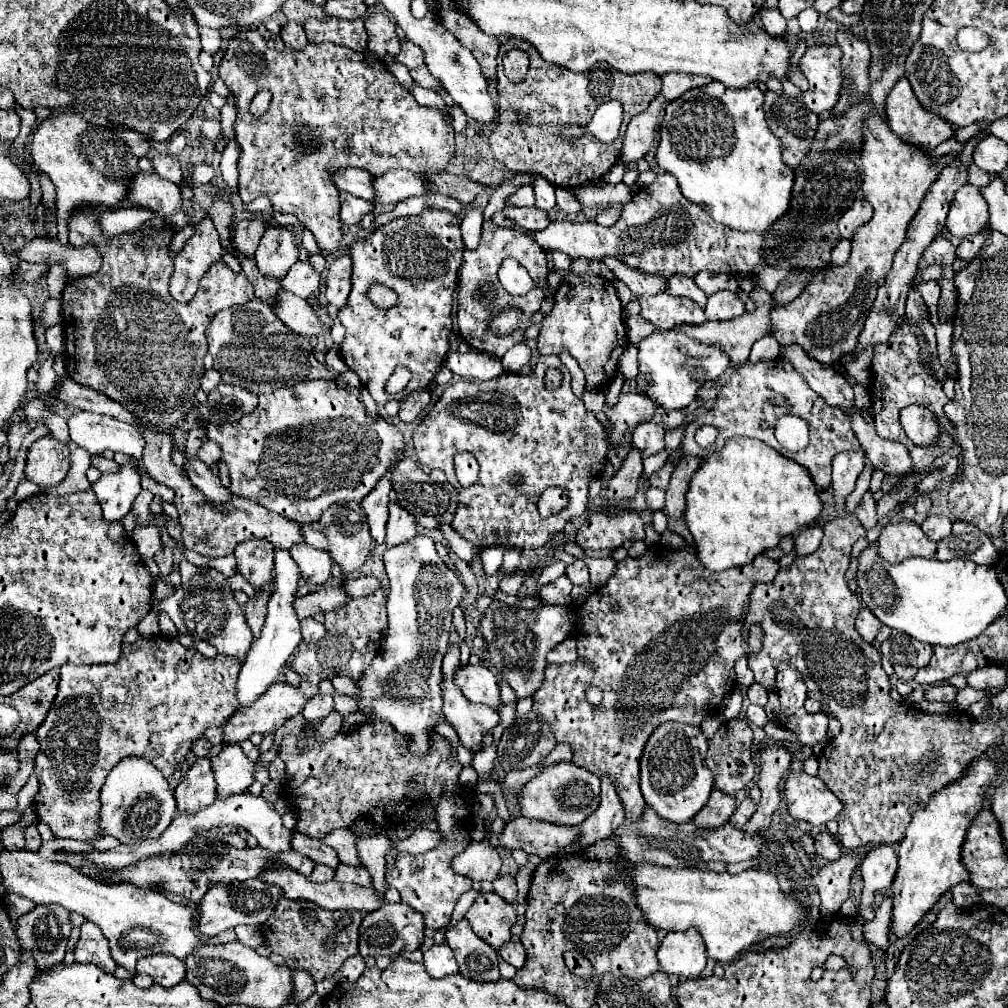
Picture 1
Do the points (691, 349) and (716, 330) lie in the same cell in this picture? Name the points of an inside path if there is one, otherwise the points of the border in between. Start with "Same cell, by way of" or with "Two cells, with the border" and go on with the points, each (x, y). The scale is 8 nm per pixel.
Two cells, with the border (674, 330), (678, 333), (685, 333), (690, 337), (695, 337), (698, 341), (705, 344), (716, 344), (717, 348), (723, 349), (728, 354), (732, 369)

